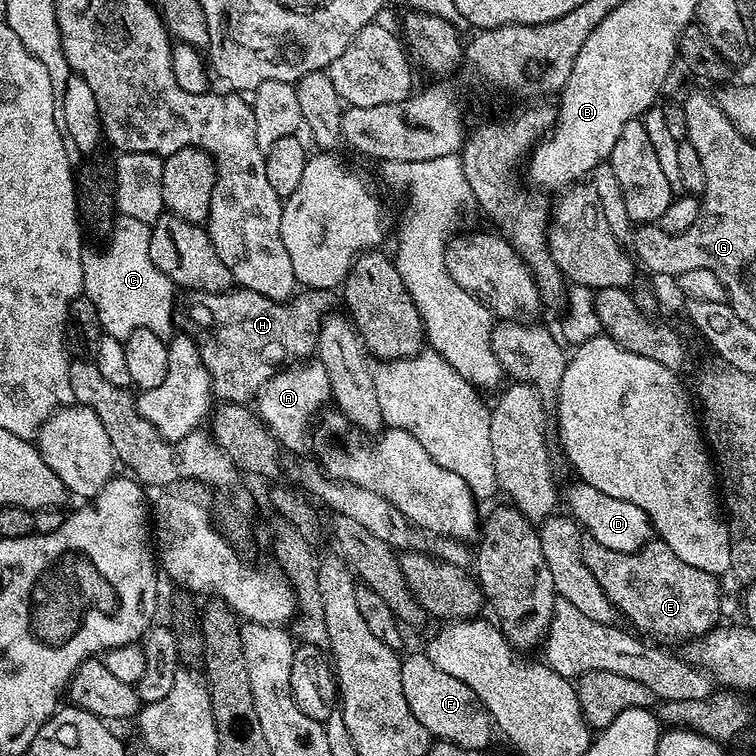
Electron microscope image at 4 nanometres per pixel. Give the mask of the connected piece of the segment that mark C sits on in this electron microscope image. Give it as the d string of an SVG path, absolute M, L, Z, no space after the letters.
M117 215L112 231L106 236L108 245L101 252L89 251L85 255L82 292L94 302L105 335L122 341L136 329L153 330L165 338L173 335L174 298L178 288L150 258L151 233L151 227L138 222L138 218Z

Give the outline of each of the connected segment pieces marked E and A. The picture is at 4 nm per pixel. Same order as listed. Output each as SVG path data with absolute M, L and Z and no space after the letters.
M588 538L582 543L582 558L590 574L598 578L598 586L602 586L613 609L629 616L641 633L703 638L717 627L721 581L706 570L698 570L698 566L682 562L663 540L653 539L636 552L615 552Z
M296 362L281 368L261 386L254 400L254 408L260 419L271 428L272 435L284 442L287 441L287 436L300 436L304 431L307 433L314 417L325 407L323 404L331 400L332 391L330 378L326 375L326 366L318 362Z

